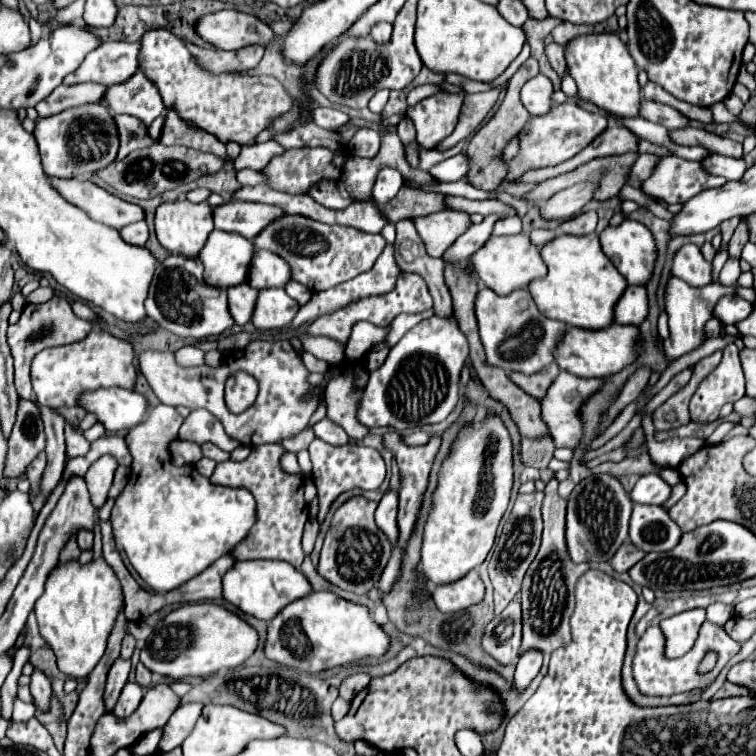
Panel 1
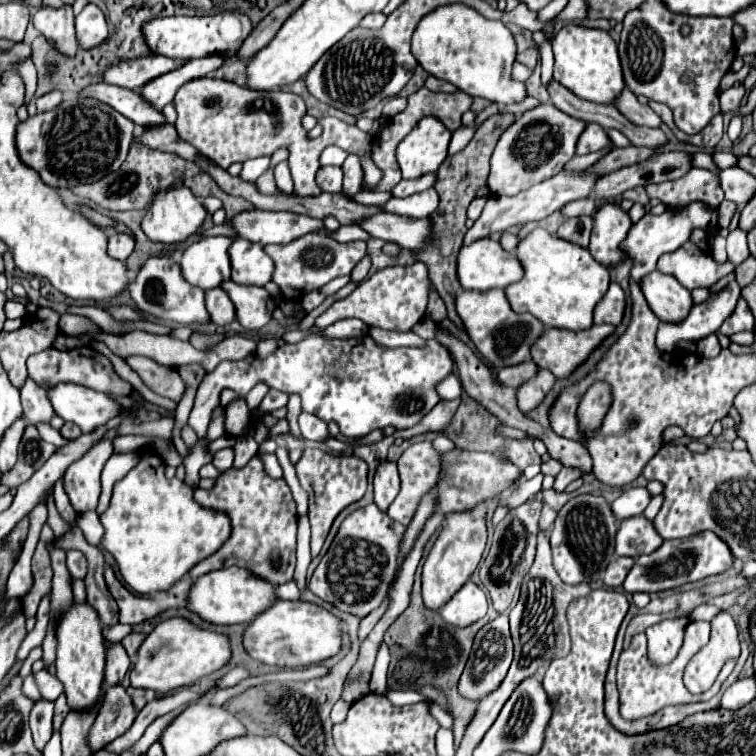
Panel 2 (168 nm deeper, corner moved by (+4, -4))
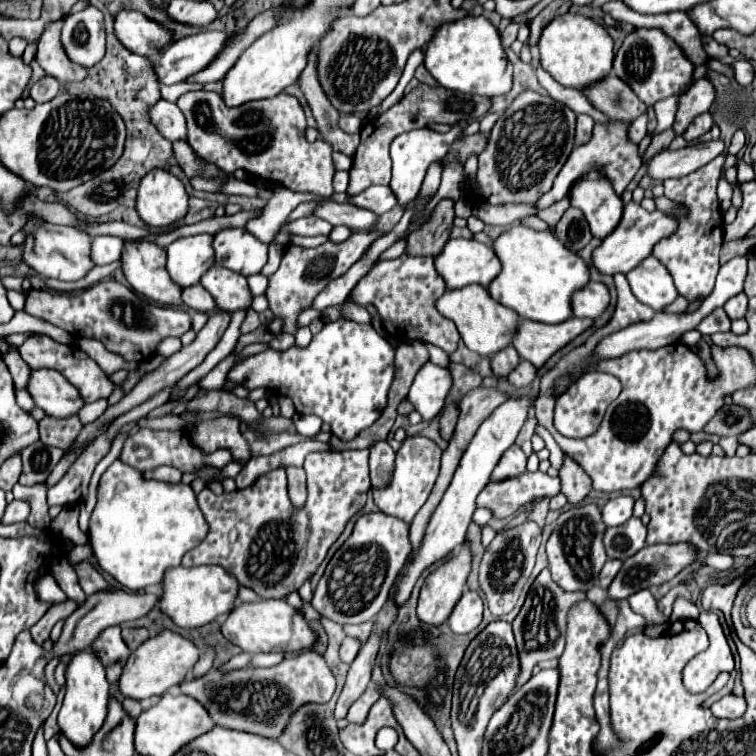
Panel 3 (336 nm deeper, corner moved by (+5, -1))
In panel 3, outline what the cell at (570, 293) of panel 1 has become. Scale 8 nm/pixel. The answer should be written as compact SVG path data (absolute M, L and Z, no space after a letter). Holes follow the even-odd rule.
M524 225L502 233L494 241L494 251L502 261L502 273L488 291L498 303L538 323L562 323L572 317L572 293L590 283L590 265L578 253L560 243L552 231L534 231Z

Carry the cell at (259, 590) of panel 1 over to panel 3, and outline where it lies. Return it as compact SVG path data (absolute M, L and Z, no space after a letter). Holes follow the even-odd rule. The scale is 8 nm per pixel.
M202 565L202 567L178 567L168 569L164 577L164 593L160 597L160 609L166 613L178 627L194 629L202 627L206 623L212 623L214 619L226 617L238 601L238 579L224 571L218 565Z

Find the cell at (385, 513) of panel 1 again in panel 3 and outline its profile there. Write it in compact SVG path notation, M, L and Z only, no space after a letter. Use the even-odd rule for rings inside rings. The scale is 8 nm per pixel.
M378 441L370 447L370 481L372 487L382 489L392 481L396 453L386 441Z

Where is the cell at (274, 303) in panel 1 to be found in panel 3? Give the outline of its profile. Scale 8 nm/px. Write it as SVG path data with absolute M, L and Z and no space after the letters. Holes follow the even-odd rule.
M214 265L214 269L210 269L200 283L210 291L218 309L234 313L240 309L248 311L252 305L252 293L246 285L246 277L226 267Z

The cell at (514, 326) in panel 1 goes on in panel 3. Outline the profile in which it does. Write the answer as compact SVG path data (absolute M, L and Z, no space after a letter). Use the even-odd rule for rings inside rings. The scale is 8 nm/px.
M466 285L462 289L454 289L454 291L448 289L436 301L436 309L438 309L438 313L442 317L452 319L456 323L458 333L460 333L462 341L466 343L466 347L470 351L478 353L480 357L494 357L502 349L510 347L512 339L518 333L520 315L514 313L512 309L506 309L498 301L494 301L490 291L486 287L482 287L482 285Z

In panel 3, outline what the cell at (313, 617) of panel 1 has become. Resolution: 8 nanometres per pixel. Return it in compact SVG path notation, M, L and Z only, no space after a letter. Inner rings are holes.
M262 599L256 603L238 603L234 613L222 623L224 637L246 653L298 653L312 649L318 633L310 627L304 613L290 607L284 599Z

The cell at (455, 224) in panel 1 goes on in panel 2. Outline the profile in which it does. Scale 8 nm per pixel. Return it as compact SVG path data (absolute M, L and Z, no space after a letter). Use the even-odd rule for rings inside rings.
M373 214L359 222L359 226L371 236L381 238L385 242L393 242L407 250L417 250L429 236L431 222L429 220L417 220L409 216L397 216L397 214Z

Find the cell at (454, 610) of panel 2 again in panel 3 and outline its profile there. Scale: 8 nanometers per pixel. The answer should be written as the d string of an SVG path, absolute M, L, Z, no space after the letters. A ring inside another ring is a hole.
M464 591L454 611L448 617L448 625L454 633L470 633L482 621L482 599L476 591Z

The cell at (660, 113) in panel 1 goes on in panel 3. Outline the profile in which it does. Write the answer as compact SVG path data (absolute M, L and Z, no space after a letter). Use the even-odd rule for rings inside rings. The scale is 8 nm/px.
M610 75L602 85L594 85L594 89L586 89L586 97L592 101L596 109L606 113L612 121L632 123L640 115L648 113L648 105L634 97L634 91L618 77Z

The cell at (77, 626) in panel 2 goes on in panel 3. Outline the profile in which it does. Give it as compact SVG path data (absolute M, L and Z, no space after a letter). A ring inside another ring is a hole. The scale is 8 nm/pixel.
M80 649L72 653L68 667L66 667L66 695L62 709L58 713L58 725L64 737L68 737L74 745L82 747L90 743L90 737L102 727L106 719L106 703L108 703L108 681L106 669L100 657L90 649Z

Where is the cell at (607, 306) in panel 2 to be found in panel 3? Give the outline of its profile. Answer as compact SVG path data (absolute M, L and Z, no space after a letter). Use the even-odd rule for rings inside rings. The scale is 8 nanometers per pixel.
M590 283L586 289L574 293L574 315L576 317L600 317L610 305L610 293L604 283Z

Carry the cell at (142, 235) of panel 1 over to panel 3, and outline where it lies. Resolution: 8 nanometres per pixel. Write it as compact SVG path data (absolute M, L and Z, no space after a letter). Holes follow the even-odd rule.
M114 235L96 237L92 241L92 261L96 265L108 265L108 263L120 259L122 247L124 247L122 237L114 237Z

